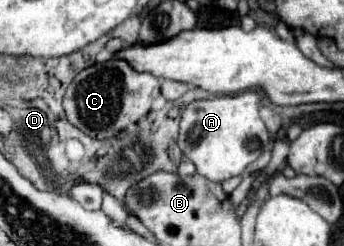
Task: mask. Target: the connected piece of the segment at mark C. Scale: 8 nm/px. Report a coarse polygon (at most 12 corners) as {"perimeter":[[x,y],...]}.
{"perimeter":[[112,57],[68,85],[68,121],[92,139],[144,117],[160,79]]}

